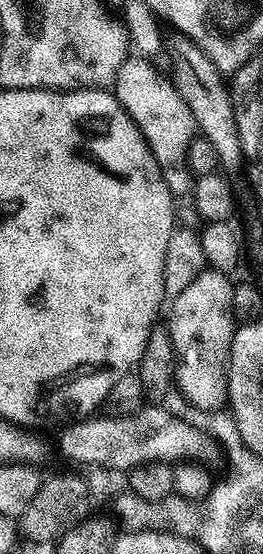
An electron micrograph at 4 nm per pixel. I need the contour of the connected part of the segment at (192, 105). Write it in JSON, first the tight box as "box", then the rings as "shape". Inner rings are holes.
{"box":[163,33,243,176],"shape":[[[170,33],[163,42],[163,54],[169,57],[169,70],[173,87],[183,96],[191,116],[197,122],[200,137],[210,141],[220,162],[220,169],[226,175],[234,176],[241,170],[243,159],[239,148],[239,131],[235,128],[235,112],[229,99],[226,79],[211,64],[211,60],[183,34]]]}

